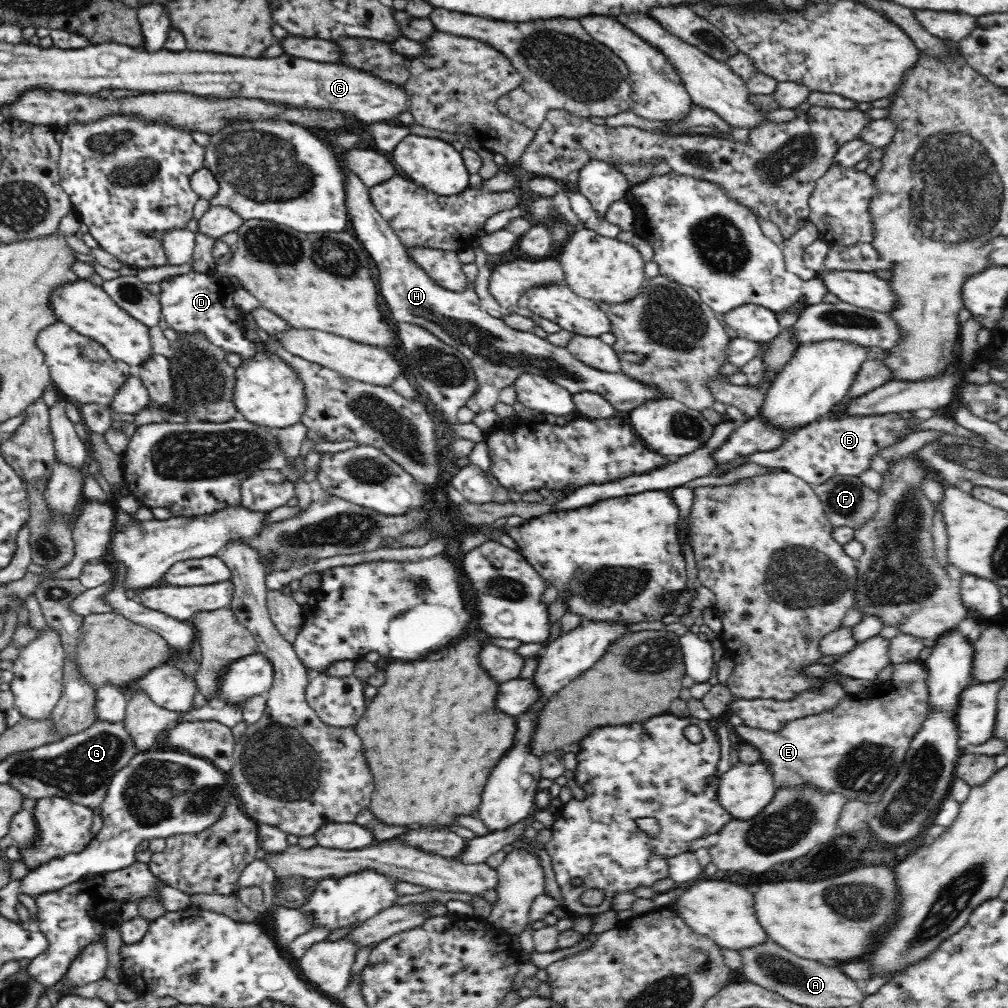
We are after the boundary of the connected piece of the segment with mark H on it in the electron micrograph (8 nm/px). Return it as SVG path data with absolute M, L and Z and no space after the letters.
M348 170L348 176L352 178L352 182L348 182L346 192L349 224L352 224L352 228L349 229L356 234L358 240L366 247L366 250L370 253L370 256L377 265L380 278L380 292L382 292L382 296L388 302L388 306L392 308L392 314L394 314L394 320L392 321L396 324L406 323L425 328L432 336L438 338L438 340L464 353L468 361L472 364L479 383L478 391L466 404L466 408L470 412L476 412L478 414L485 410L490 410L491 406L494 406L499 401L500 391L510 385L514 386L519 380L519 377L525 373L539 375L552 380L552 382L572 392L573 395L580 392L596 392L611 402L616 407L616 411L630 412L644 407L649 403L667 399L667 392L659 390L657 386L645 384L645 382L641 382L628 374L602 372L596 368L591 368L591 366L584 364L582 360L575 358L568 347L552 343L546 337L540 338L540 336L536 336L532 332L512 328L504 319L494 318L488 312L481 310L478 294L475 289L475 282L478 276L478 268L475 263L464 264L461 262L462 272L468 276L468 282L470 282L470 288L468 290L454 292L452 289L444 288L442 285L436 283L428 275L428 271L420 267L418 261L414 261L414 257L410 255L408 248L404 246L400 237L396 235L392 225L387 220L384 220L384 217L376 210L369 195L370 189L351 170Z

